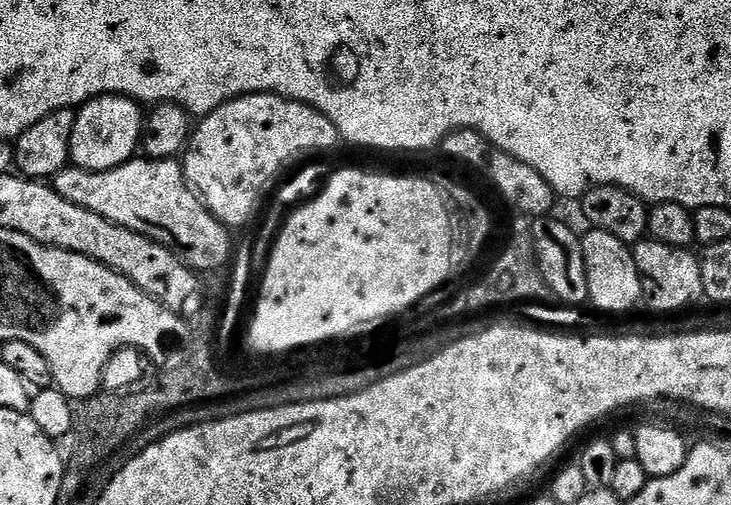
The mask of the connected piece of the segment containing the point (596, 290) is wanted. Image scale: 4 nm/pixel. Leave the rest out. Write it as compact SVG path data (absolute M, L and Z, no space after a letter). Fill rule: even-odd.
M589 227L587 231L580 236L580 245L588 287L588 304L600 312L630 311L639 300L641 303L645 299L644 281L640 278L631 247L601 228Z

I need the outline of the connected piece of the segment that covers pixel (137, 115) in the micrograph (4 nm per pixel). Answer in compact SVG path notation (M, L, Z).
M114 95L96 96L87 104L79 105L70 138L71 163L91 172L105 172L133 159L141 147L146 127L146 116L143 111L140 113L140 108L137 101Z

